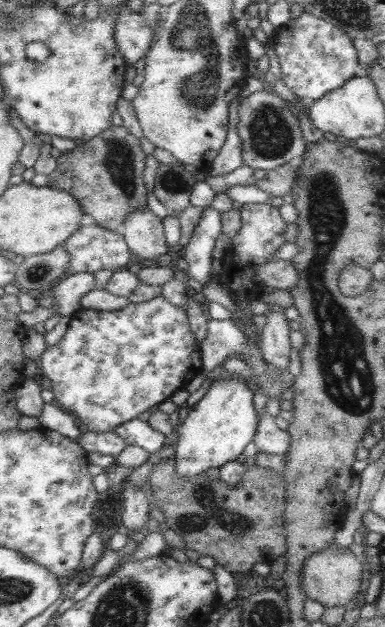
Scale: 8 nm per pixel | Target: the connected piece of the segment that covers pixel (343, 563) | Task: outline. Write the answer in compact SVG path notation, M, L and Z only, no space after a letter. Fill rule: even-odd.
M334 542L324 550L310 555L300 571L300 586L308 599L319 602L325 607L342 606L350 602L359 589L362 564L346 549L338 549Z

